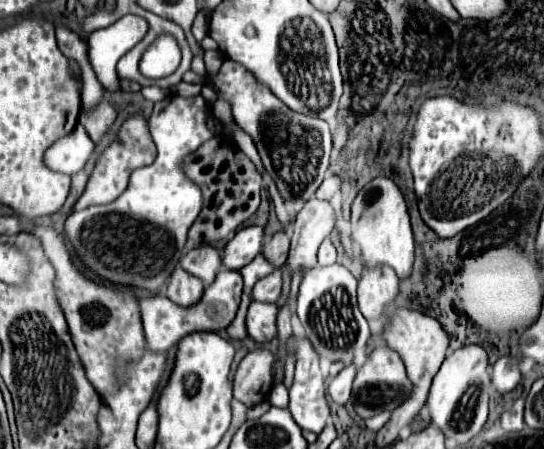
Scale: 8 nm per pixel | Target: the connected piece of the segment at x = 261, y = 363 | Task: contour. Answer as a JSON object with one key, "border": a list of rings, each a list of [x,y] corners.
{"border":[[[256,347],[238,365],[234,375],[234,399],[242,401],[248,409],[268,399],[274,377],[272,377],[274,355],[270,349]]]}

